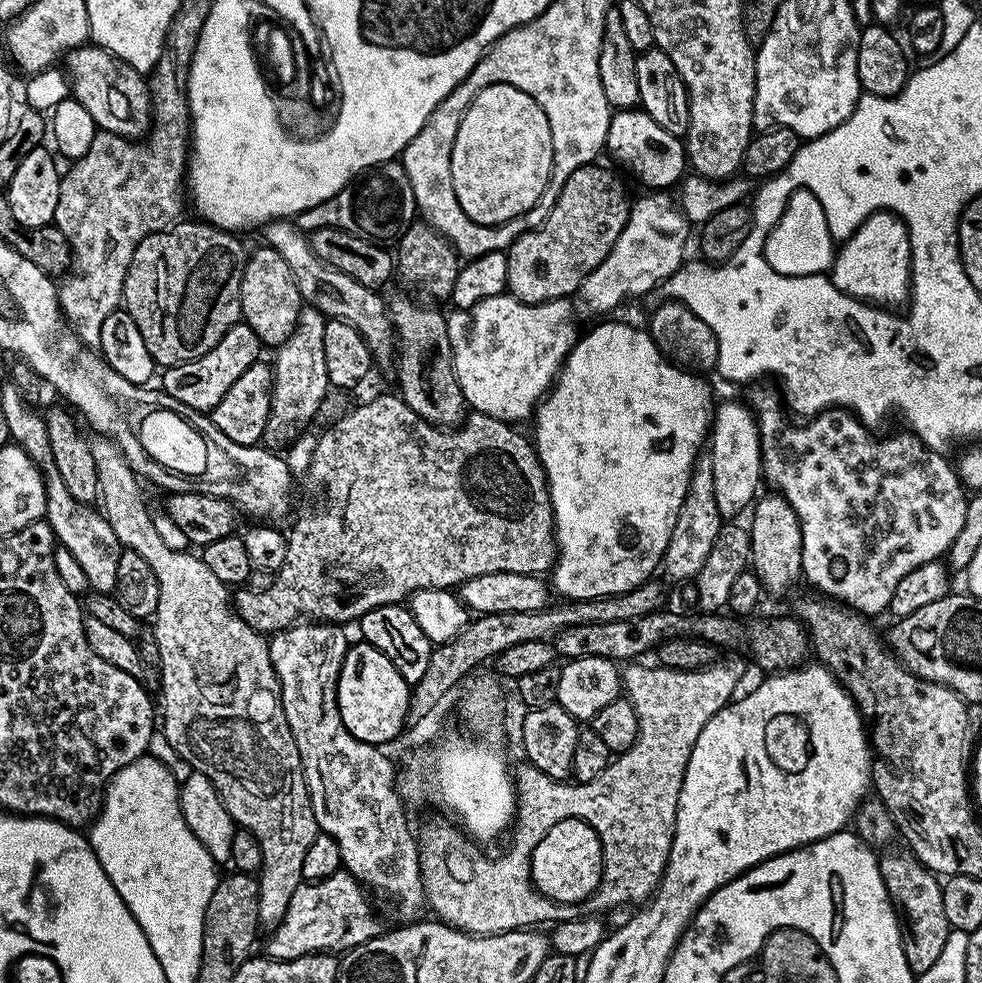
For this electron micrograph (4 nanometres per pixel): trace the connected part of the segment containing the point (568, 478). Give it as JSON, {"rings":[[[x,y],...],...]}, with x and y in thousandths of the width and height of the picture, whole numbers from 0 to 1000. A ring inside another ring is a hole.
{"rings":[[[611,330],[604,338],[590,343],[582,358],[574,366],[570,381],[562,392],[557,403],[546,413],[544,432],[544,455],[554,475],[558,487],[558,497],[562,508],[562,527],[566,543],[566,573],[560,582],[560,594],[563,599],[571,602],[575,611],[608,610],[610,606],[628,606],[649,598],[665,589],[664,582],[673,577],[676,561],[682,551],[682,543],[686,543],[686,531],[690,531],[690,519],[695,519],[695,507],[699,507],[699,498],[703,490],[705,475],[709,465],[714,463],[716,454],[723,444],[727,410],[725,411],[725,395],[720,386],[710,379],[688,373],[682,366],[676,365],[664,341],[655,333],[647,334],[644,330]]]}

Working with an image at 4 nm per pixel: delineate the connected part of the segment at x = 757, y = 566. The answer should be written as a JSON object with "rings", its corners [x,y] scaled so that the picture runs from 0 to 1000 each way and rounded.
{"rings":[[[783,499],[783,505],[775,504],[765,514],[766,533],[762,537],[764,547],[765,581],[776,592],[779,603],[794,606],[807,598],[807,593],[817,586],[817,539],[813,531],[813,523],[800,511],[800,507],[793,501]]]}

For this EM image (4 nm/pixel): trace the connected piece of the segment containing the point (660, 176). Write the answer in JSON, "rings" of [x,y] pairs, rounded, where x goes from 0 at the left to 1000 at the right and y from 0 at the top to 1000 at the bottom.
{"rings":[[[651,108],[624,113],[623,123],[619,129],[619,145],[617,151],[620,156],[623,154],[623,159],[629,166],[644,171],[645,177],[652,183],[665,183],[668,187],[676,187],[679,183],[688,185],[699,175],[698,143],[693,139],[682,136],[682,132],[674,132],[674,128],[670,128],[670,124],[666,124],[666,120],[662,120],[662,116],[658,116],[655,110]]]}

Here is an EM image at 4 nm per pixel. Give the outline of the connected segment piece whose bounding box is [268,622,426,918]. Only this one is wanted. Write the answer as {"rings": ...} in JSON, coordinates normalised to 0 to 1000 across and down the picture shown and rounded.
{"rings":[[[302,633],[297,638],[280,644],[273,651],[275,673],[285,695],[285,709],[291,722],[291,734],[295,734],[303,767],[308,771],[323,843],[344,857],[349,886],[366,895],[372,904],[380,908],[383,906],[397,919],[403,920],[405,931],[424,934],[429,931],[428,923],[431,925],[434,917],[426,877],[426,855],[422,849],[422,842],[420,846],[419,840],[415,839],[415,830],[411,827],[412,815],[407,813],[405,781],[403,785],[398,771],[391,766],[394,764],[360,751],[360,747],[352,743],[348,726],[344,722],[344,690],[356,658],[356,650],[354,651],[350,642],[344,635]]]}

